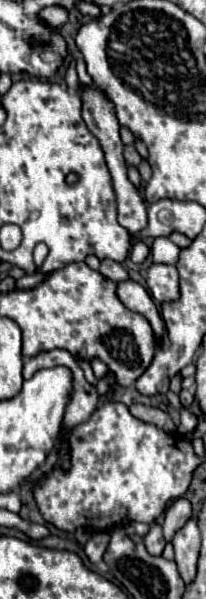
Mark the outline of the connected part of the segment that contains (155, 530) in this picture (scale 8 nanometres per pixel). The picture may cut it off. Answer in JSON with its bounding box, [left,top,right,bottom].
[144,522,164,556]

